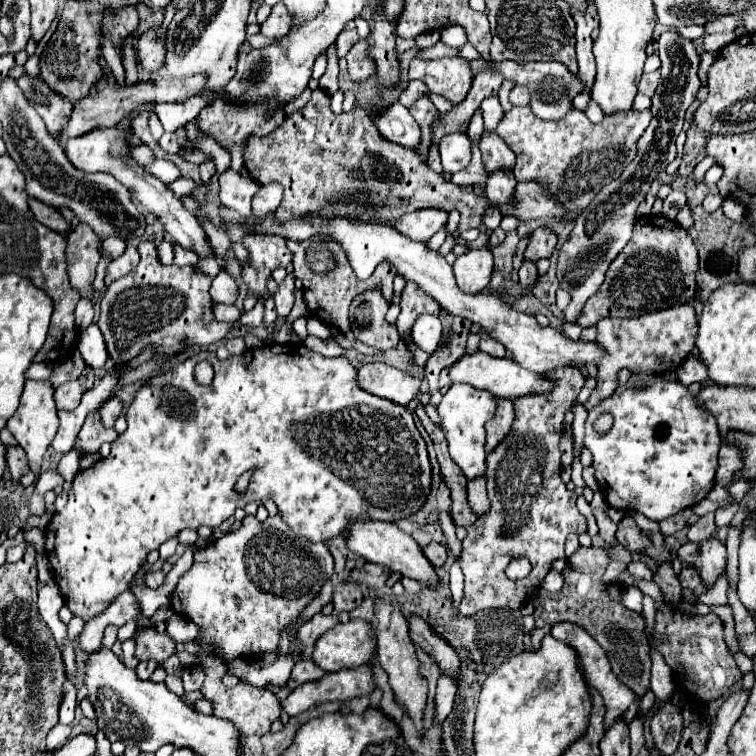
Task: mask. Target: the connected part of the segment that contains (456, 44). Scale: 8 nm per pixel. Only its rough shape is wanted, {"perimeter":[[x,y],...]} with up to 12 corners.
{"perimeter":[[462,27],[440,31],[444,45],[460,51],[466,43]]}

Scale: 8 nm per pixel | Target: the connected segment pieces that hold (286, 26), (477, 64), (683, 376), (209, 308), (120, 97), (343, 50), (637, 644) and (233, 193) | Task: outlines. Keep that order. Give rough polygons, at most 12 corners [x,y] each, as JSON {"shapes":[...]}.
{"shapes":[[[280,1],[260,27],[267,38],[289,33],[292,16]],[[472,61],[526,85],[540,119],[562,119],[580,95],[562,63]],[[692,355],[676,371],[684,387],[702,383],[706,367]],[[152,241],[102,297],[114,365],[226,339],[212,279],[162,265]],[[202,75],[178,85],[107,83],[74,103],[66,131],[80,137],[114,127],[130,109],[152,109],[150,101],[178,103],[202,87]],[[356,29],[342,31],[336,39],[336,57],[356,45],[359,35]],[[580,547],[536,627],[570,621],[638,697],[650,691],[644,617],[600,581],[608,549]],[[230,169],[220,175],[224,207],[248,217],[260,183]]]}

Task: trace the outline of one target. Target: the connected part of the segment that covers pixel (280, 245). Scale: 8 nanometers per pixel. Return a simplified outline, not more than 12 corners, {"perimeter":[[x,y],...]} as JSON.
{"perimeter":[[246,235],[250,263],[242,279],[268,299],[270,271],[292,261],[286,239]]}

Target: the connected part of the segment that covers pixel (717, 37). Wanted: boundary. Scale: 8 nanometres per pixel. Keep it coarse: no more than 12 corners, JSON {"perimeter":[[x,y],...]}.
{"perimeter":[[715,33],[705,37],[705,50],[719,52],[736,39],[731,33]]}

